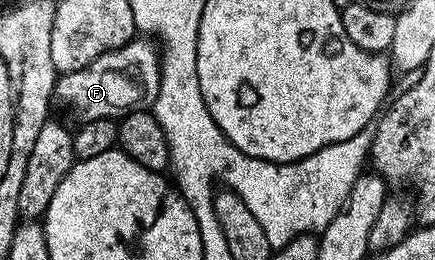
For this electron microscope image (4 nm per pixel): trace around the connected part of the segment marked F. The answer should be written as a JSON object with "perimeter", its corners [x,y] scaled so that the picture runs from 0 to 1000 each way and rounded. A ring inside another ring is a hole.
{"perimeter":[[[310,142],[271,196],[248,196],[218,219],[218,235],[191,265],[133,285],[126,381],[133,400],[140,392],[145,408],[161,412],[179,442],[179,462],[267,462],[301,427],[349,415],[366,358],[368,292],[363,169],[333,142]]]}

